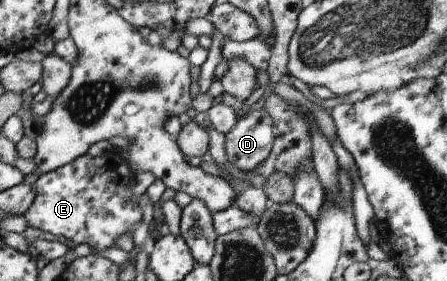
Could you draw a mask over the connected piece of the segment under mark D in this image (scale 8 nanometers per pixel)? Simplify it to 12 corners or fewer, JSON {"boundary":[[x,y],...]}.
{"boundary":[[263,108],[226,133],[227,161],[246,173],[269,157],[275,139]]}

